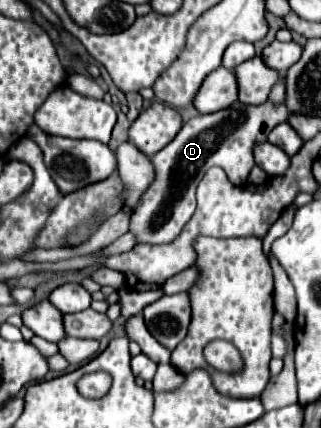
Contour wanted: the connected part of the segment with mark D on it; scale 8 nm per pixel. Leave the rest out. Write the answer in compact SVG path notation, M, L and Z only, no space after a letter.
M237 101L233 107L209 113L209 115L197 115L191 121L187 121L181 131L177 133L177 137L163 147L159 153L153 155L153 165L155 165L155 181L153 185L147 189L145 197L141 199L139 207L133 211L131 215L131 231L135 233L139 243L169 243L173 241L173 237L177 237L177 233L181 233L183 225L189 221L189 217L195 211L195 189L197 183L203 179L205 171L213 165L221 167L227 175L229 181L235 185L243 185L245 179L249 177L249 169L255 165L253 161L253 145L255 143L263 143L267 141L267 135L271 133L271 129L283 121L287 121L289 111L285 107L285 103L275 105L271 101L265 101L261 105L243 105L241 101Z

